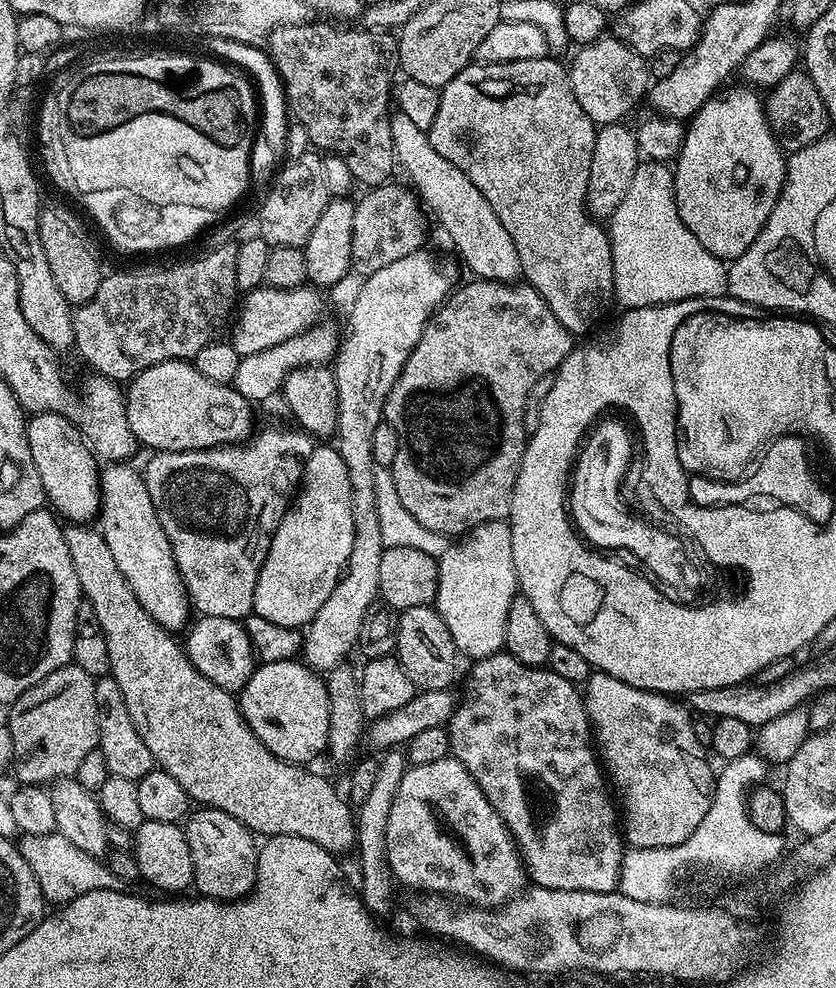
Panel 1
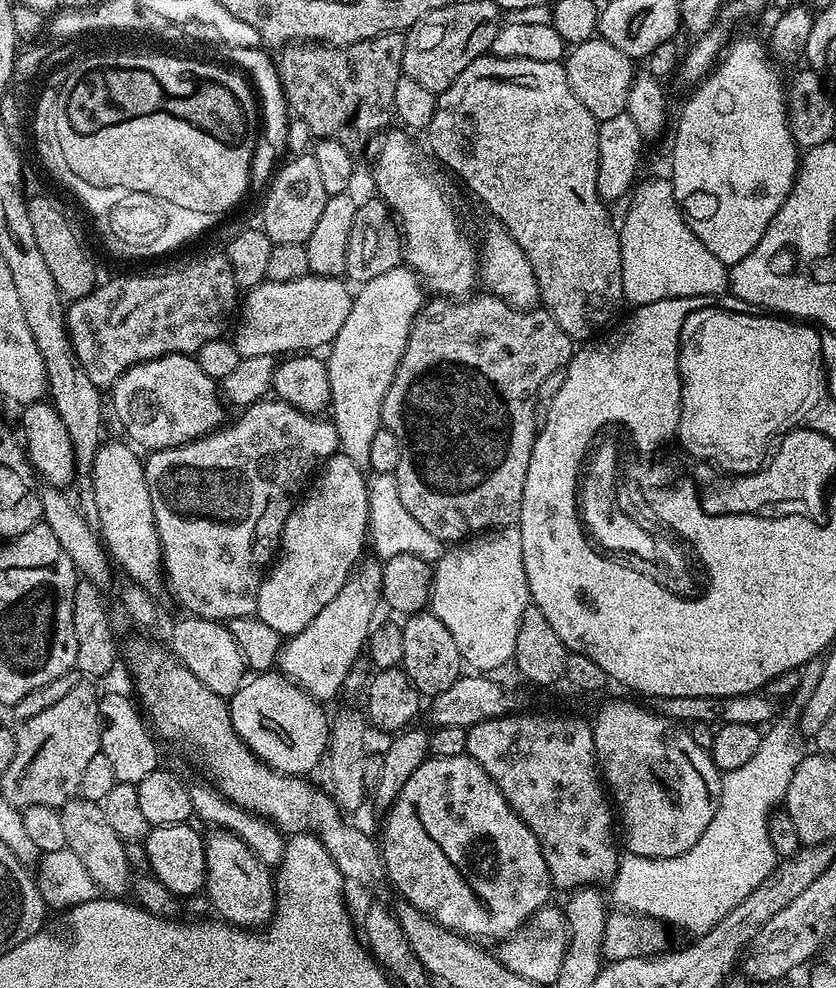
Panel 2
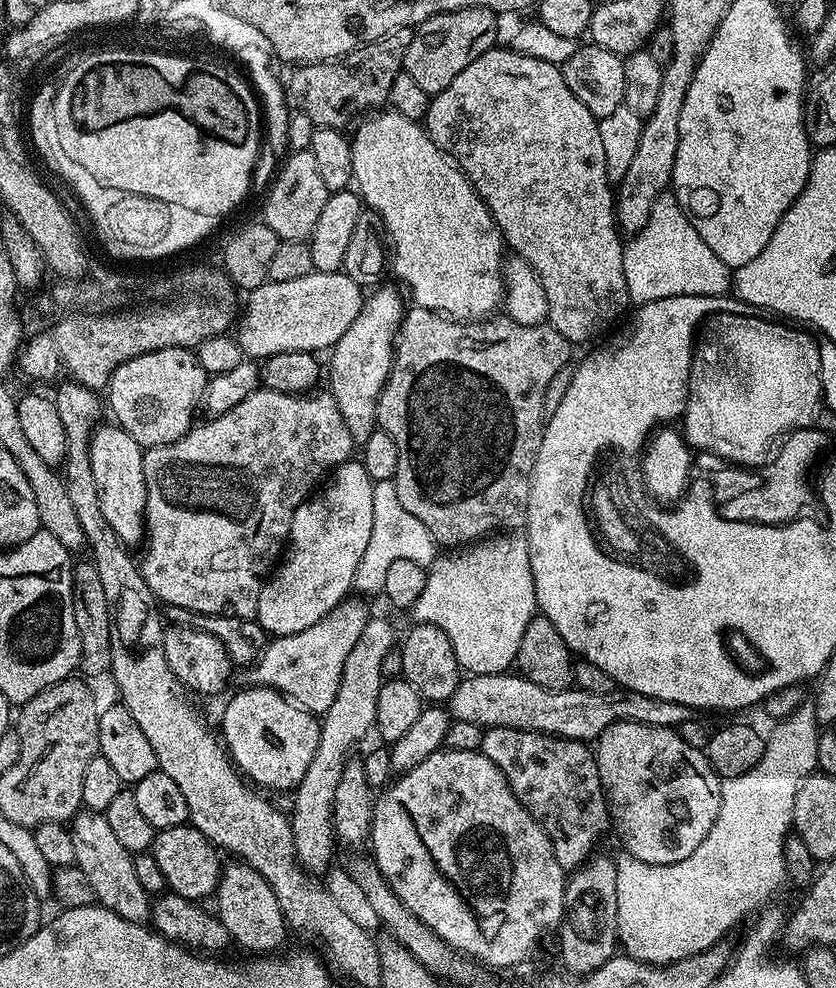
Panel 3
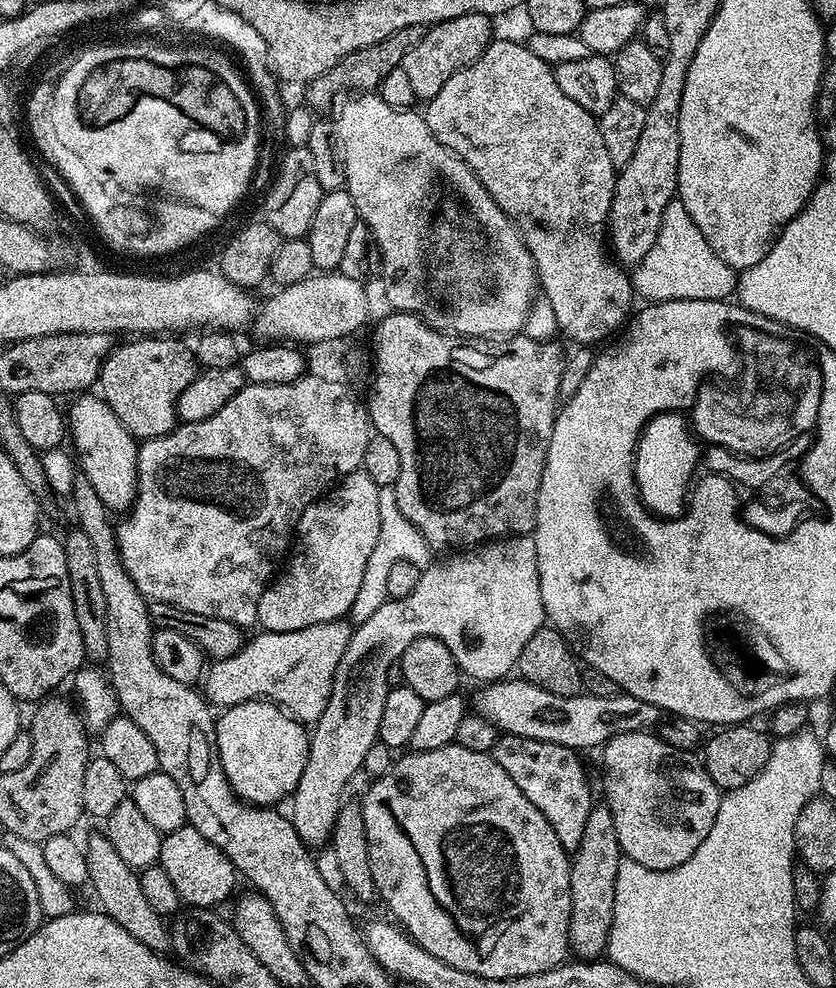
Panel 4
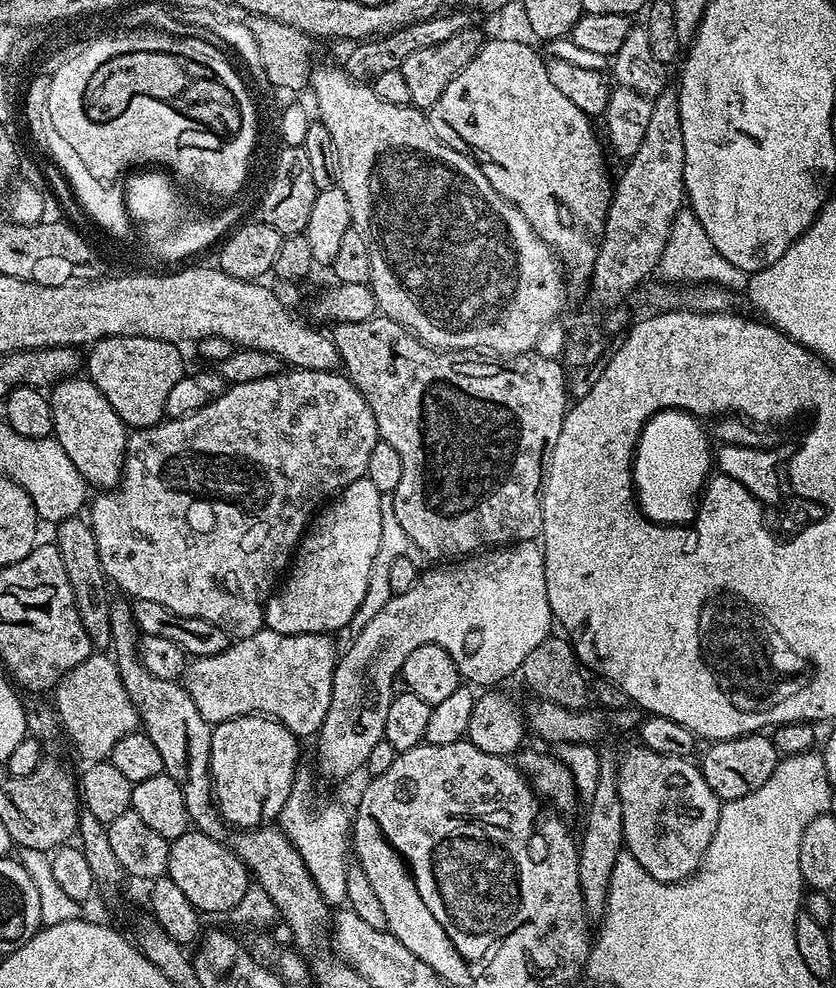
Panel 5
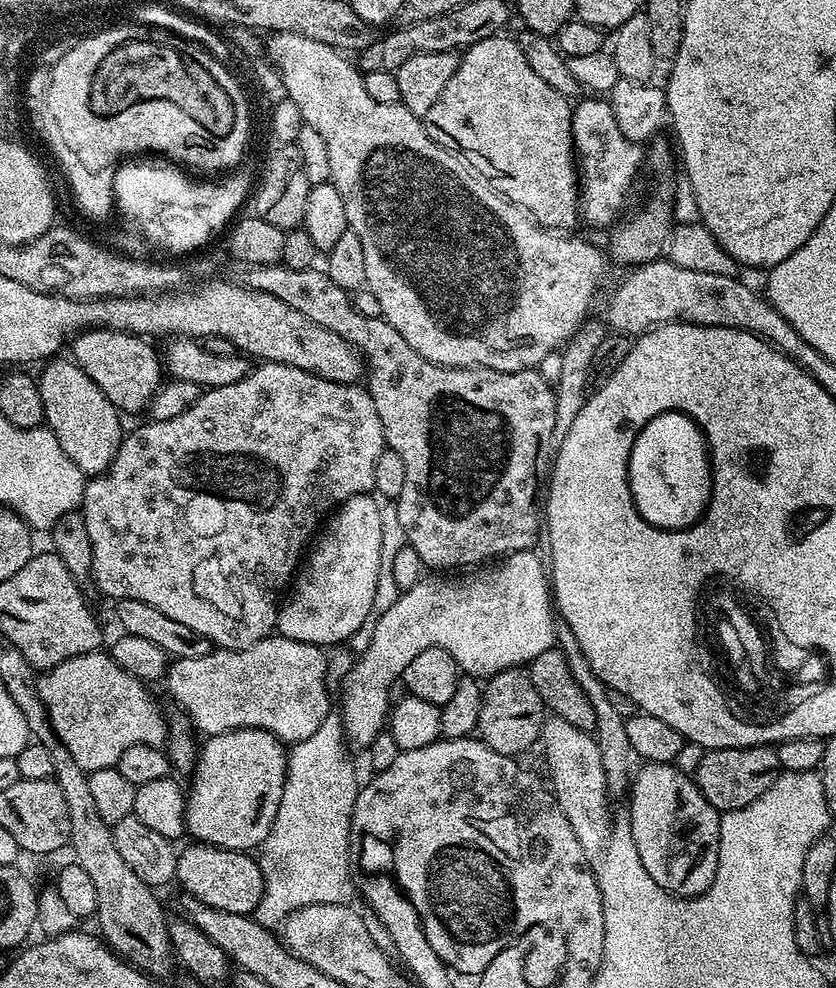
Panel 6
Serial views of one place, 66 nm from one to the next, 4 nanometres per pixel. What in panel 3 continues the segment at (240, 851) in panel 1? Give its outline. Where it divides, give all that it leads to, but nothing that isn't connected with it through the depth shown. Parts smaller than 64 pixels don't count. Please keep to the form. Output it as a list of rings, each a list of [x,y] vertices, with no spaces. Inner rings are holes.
[[[228,863],[223,865],[220,882],[216,885],[214,893],[217,908],[215,911],[220,917],[222,926],[226,926],[229,937],[235,943],[237,940],[246,951],[252,952],[248,954],[279,953],[281,951],[279,948],[284,944],[286,925],[270,882],[266,882],[266,878],[262,878],[262,874],[258,874],[258,870],[254,870],[249,864]]]

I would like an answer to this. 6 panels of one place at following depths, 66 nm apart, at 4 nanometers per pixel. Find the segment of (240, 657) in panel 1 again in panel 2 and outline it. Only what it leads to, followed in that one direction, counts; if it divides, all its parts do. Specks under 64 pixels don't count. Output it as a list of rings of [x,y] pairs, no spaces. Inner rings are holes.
[[[191,614],[183,617],[172,628],[172,633],[166,641],[173,656],[176,656],[214,694],[231,698],[244,685],[246,679],[246,665],[242,650],[238,650],[238,642],[234,642],[234,634],[228,629],[227,623],[218,620],[207,620],[201,616]]]

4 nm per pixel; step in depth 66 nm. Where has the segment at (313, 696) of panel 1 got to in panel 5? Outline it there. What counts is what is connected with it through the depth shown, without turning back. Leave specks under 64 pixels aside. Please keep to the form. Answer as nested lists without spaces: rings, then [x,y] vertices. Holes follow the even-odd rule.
[[[239,716],[215,725],[210,746],[210,770],[214,799],[221,819],[228,824],[232,822],[233,827],[242,830],[271,825],[286,806],[292,785],[298,779],[296,763],[300,760],[300,744],[301,741],[285,724],[278,723],[271,716]]]

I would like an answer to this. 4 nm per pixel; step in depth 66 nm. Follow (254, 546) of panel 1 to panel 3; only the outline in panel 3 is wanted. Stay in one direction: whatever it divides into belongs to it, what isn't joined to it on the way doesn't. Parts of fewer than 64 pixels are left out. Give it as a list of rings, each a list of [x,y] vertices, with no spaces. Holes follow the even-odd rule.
[[[263,386],[257,387],[256,391],[250,393],[246,398],[242,398],[242,402],[238,402],[238,406],[234,406],[234,410],[226,410],[221,416],[205,419],[205,424],[197,423],[182,438],[145,451],[146,510],[144,511],[144,523],[146,525],[146,543],[143,545],[143,548],[145,547],[144,557],[139,557],[138,567],[146,586],[150,586],[150,590],[156,595],[157,601],[161,605],[170,608],[185,608],[203,616],[237,616],[247,620],[255,617],[258,610],[260,586],[269,575],[270,569],[277,563],[278,557],[285,551],[294,510],[298,510],[301,502],[308,499],[313,489],[331,473],[332,469],[337,468],[343,460],[349,459],[354,452],[352,432],[348,429],[348,423],[342,418],[331,391],[319,392],[297,394],[275,392]]]

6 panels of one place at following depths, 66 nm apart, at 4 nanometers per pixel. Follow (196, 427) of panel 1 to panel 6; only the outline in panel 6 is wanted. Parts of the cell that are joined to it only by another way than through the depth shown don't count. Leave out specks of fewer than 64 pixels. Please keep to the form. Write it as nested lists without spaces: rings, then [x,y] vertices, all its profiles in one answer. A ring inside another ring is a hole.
[[[90,328],[71,341],[71,359],[106,394],[117,412],[140,412],[151,405],[154,394],[159,390],[166,376],[159,351],[151,348],[149,341],[130,332],[119,332],[113,328]]]

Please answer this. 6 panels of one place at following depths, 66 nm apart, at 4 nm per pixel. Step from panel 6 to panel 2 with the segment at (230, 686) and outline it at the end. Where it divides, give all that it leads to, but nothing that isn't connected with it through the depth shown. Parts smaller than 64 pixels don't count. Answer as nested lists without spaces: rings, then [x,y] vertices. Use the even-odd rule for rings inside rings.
[[[361,559],[352,569],[348,580],[318,610],[318,614],[301,632],[287,637],[283,641],[278,657],[278,668],[293,684],[313,696],[315,700],[329,702],[348,683],[348,676],[357,667],[356,659],[365,651],[370,640],[368,631],[372,628],[372,619],[376,616],[376,607],[382,604],[382,570],[379,559]]]

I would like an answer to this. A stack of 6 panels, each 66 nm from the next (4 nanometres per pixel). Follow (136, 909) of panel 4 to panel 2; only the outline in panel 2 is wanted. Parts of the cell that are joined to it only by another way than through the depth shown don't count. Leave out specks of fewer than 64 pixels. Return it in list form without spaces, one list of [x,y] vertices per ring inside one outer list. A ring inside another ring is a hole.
[[[73,798],[64,803],[59,809],[62,820],[63,833],[67,848],[82,861],[90,878],[94,878],[97,889],[108,898],[124,898],[130,892],[130,885],[134,880],[134,871],[127,864],[125,841],[110,826],[106,814],[102,814],[99,803],[94,800]]]

